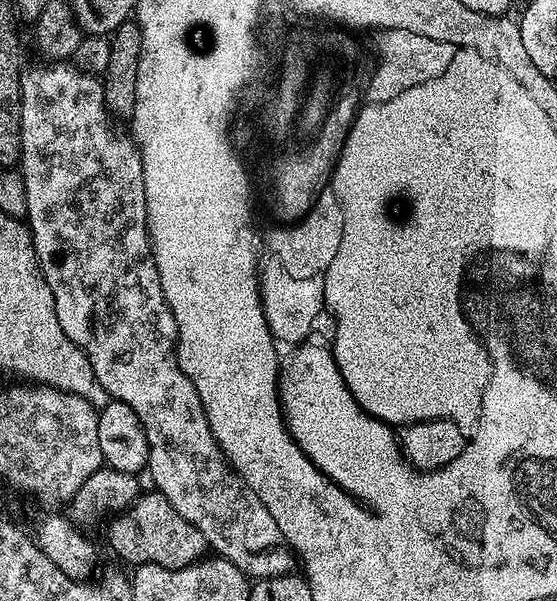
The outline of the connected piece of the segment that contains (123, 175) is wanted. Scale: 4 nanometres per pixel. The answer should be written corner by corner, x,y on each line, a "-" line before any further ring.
67,61
44,64
41,70
25,69
20,75
20,107
22,108
22,120
20,121
22,148
18,169
26,184
26,208
28,209
26,225
32,232
34,252
42,276
46,284
50,284
50,292
54,296
54,312
58,312
58,324
62,324
62,332
66,332
66,336
70,336
70,340
74,340
74,344
89,358
94,376
98,384
108,393
109,399
122,404
130,404
130,408
134,408
134,416
142,420
142,428
146,432
148,441
147,473
152,473
152,482
156,485
153,487
162,496
166,496
166,500
170,500
174,512
178,512
182,520
190,520
190,524
194,524
194,528
198,528
198,532
206,536
209,547
219,557
230,560
230,564
234,564
242,573
247,574
249,579
273,578
293,573
294,555
288,543
285,542
282,532
278,532
278,524
274,524
270,512
266,512
266,505
258,500
258,496
247,487
232,469
228,459
224,457
222,448
214,440
213,425
208,421
202,400
192,381
182,372
180,362
176,358
176,321
166,304
162,284
158,280
158,268
152,259
152,241
148,239
148,217
146,216
140,147
127,133
124,133
125,135
115,134
112,131
114,122
104,103
103,81
97,75
88,74

